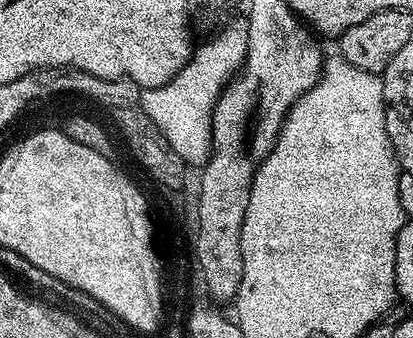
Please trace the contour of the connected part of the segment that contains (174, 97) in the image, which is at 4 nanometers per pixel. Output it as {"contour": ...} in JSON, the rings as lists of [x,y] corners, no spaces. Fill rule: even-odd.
{"contour":[[[243,17],[236,18],[232,23],[229,24],[228,27],[225,28],[224,31],[221,32],[220,35],[217,36],[213,42],[208,42],[204,47],[197,49],[195,53],[193,53],[192,59],[183,66],[182,69],[178,71],[178,73],[172,77],[172,79],[166,84],[162,84],[158,88],[150,88],[149,90],[144,90],[140,96],[140,105],[139,109],[142,109],[146,112],[146,116],[150,116],[150,120],[154,120],[154,124],[158,124],[158,128],[164,135],[166,136],[166,140],[171,146],[177,148],[185,148],[184,146],[204,146],[204,148],[211,147],[212,144],[212,108],[214,105],[214,96],[219,95],[222,84],[227,84],[232,81],[234,75],[239,71],[244,57],[246,56],[246,48],[248,47],[248,23],[245,21]]]}

